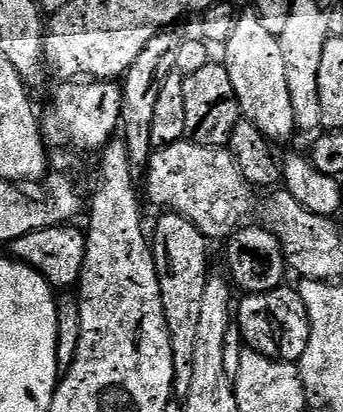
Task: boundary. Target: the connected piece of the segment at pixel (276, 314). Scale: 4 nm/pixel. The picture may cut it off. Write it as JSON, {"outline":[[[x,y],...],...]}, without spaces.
{"outline":[[[283,285],[270,292],[247,294],[236,307],[236,325],[241,329],[247,348],[265,357],[295,364],[307,350],[311,321],[299,290]]]}

